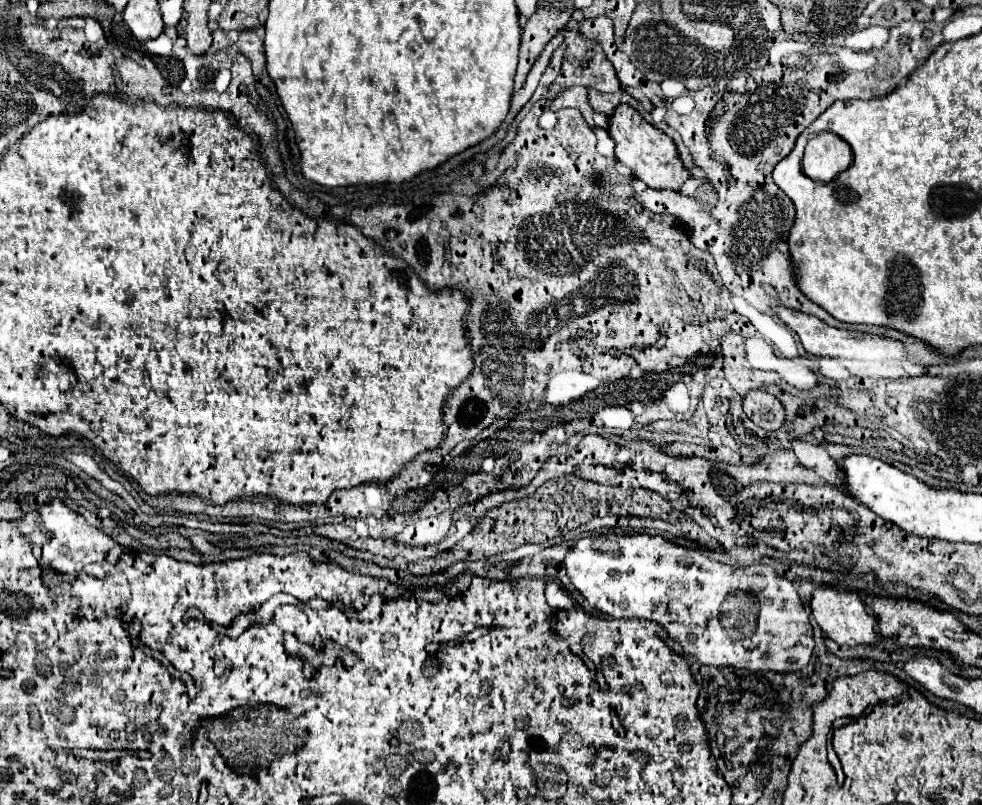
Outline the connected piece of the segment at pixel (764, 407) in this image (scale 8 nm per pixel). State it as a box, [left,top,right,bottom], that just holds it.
[744,390,784,430]

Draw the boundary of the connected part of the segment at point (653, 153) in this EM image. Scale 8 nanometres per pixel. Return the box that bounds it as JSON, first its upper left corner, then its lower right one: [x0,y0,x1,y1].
[608,104,692,192]

